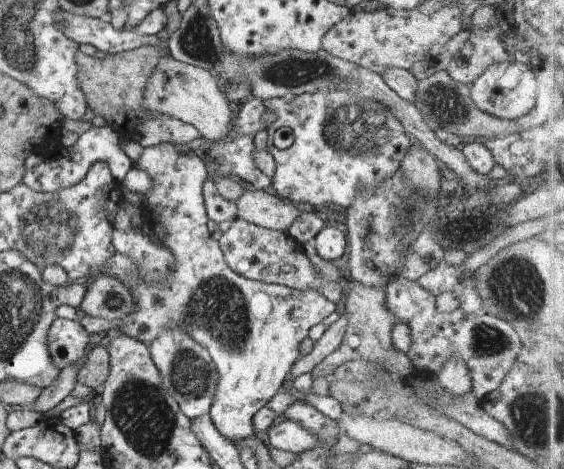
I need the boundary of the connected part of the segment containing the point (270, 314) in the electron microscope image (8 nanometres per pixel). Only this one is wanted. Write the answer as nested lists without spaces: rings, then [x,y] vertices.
[[[165,142],[145,147],[137,161],[133,162],[133,166],[145,170],[151,176],[153,187],[144,194],[146,202],[142,206],[141,221],[143,225],[151,225],[156,218],[166,231],[161,245],[169,249],[174,256],[172,271],[167,278],[159,278],[153,283],[145,280],[144,283],[141,278],[131,274],[127,276],[129,279],[124,280],[126,274],[113,274],[112,266],[109,264],[105,275],[120,279],[119,282],[132,292],[132,312],[112,321],[79,312],[77,320],[88,333],[123,334],[146,345],[152,343],[171,326],[188,334],[193,341],[208,350],[218,372],[217,386],[209,412],[213,424],[230,441],[237,443],[248,439],[256,435],[253,417],[281,391],[285,380],[289,378],[291,366],[300,358],[299,344],[308,336],[309,329],[327,318],[339,306],[329,301],[318,290],[299,291],[285,285],[248,279],[229,268],[220,244],[211,237],[208,229],[209,218],[202,191],[203,183],[208,177],[204,157],[199,157],[195,152],[179,152],[173,143]]]

